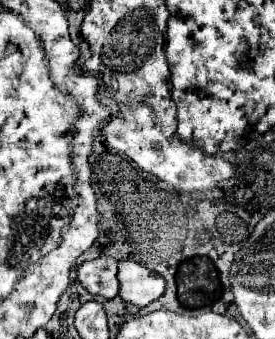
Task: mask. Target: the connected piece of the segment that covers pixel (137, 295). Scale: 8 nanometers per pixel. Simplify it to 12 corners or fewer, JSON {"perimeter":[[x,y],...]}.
{"perimeter":[[118,262],[120,298],[148,306],[164,278],[138,262]]}

